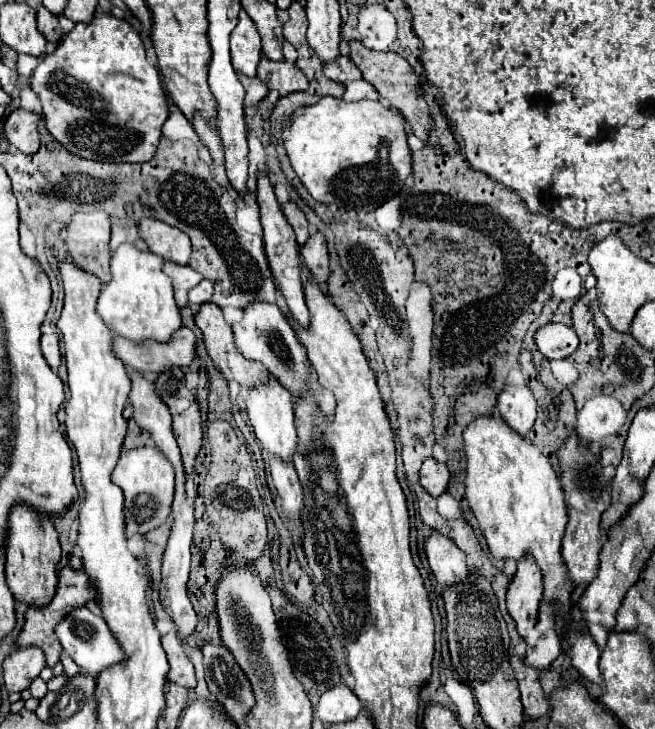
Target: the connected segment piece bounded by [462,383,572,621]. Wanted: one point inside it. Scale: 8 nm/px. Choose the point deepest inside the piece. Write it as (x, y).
(510, 485)

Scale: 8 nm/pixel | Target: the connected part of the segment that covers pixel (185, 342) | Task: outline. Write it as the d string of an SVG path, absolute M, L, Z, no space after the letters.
M180 327L174 333L174 337L170 337L170 341L166 343L146 339L144 343L136 345L134 341L114 335L112 351L124 365L140 373L144 371L160 373L172 365L186 367L194 359L194 343L196 343L194 333L186 327Z

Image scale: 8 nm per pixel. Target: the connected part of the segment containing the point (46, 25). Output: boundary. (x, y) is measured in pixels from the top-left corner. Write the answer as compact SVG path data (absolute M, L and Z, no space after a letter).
M38 5L38 31L46 37L46 41L54 43L62 37L62 27L58 23L58 17L50 13L46 7Z

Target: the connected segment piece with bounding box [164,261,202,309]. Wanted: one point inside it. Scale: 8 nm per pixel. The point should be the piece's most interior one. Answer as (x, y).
(184, 278)

